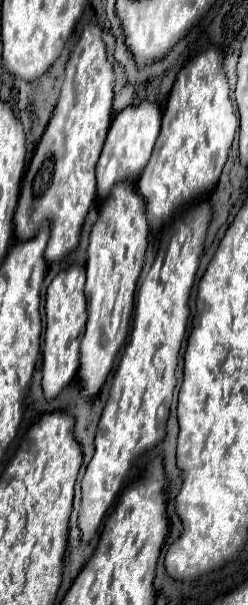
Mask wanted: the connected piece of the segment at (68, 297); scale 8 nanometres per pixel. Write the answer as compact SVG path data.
M71 265L59 271L47 289L45 299L47 329L43 341L43 391L47 399L55 399L59 391L75 379L79 369L79 343L87 323L87 301L83 285L85 285L85 267Z

